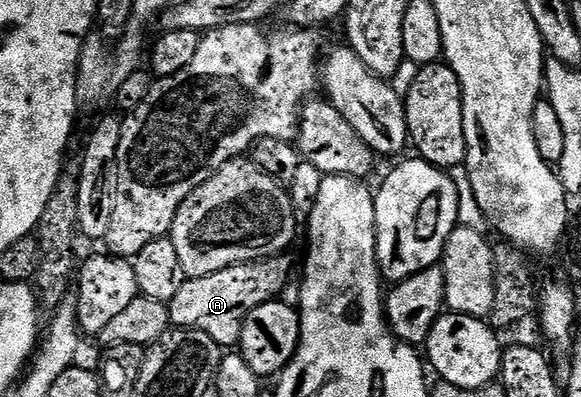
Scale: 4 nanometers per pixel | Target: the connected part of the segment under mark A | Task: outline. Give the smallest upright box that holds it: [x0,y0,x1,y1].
[168,254,292,348]

